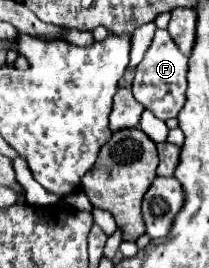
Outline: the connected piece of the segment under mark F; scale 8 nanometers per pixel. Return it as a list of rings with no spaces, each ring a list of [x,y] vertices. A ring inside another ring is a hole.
[[[158,29],[148,53],[144,55],[144,61],[136,67],[132,93],[136,101],[142,103],[146,109],[150,109],[158,119],[166,121],[170,117],[176,117],[186,101],[186,71],[188,71],[188,57],[180,53],[168,29]]]

